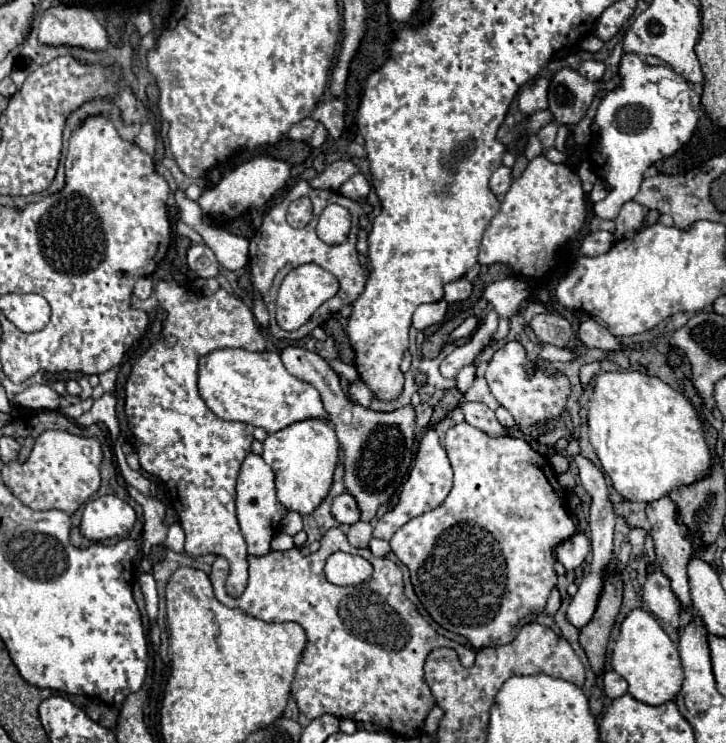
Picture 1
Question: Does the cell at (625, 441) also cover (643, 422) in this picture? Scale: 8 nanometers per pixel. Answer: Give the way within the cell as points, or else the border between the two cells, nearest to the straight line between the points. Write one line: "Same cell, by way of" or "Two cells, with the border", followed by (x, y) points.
Same cell, by way of (639, 436)

